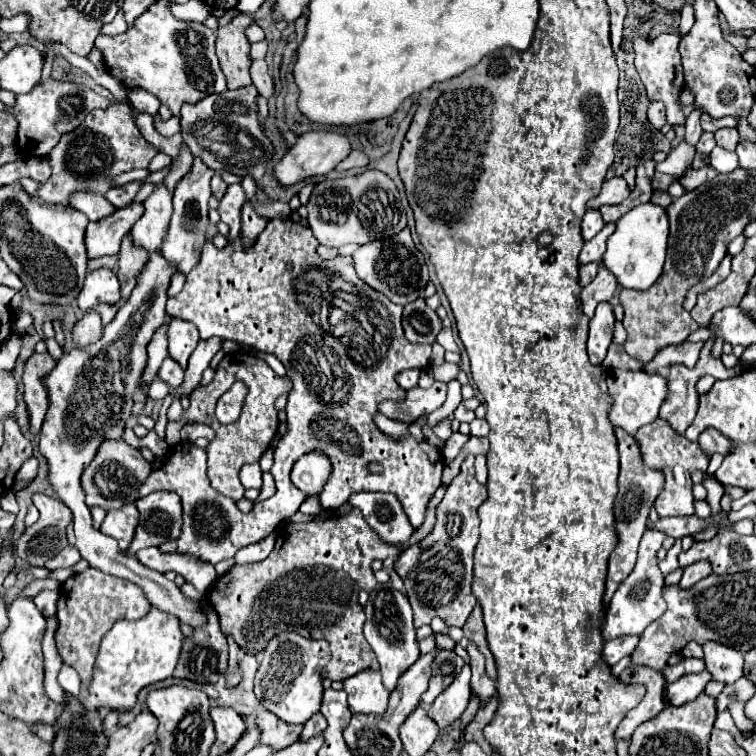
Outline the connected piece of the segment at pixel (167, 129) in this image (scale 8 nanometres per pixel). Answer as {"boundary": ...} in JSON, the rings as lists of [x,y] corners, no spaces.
{"boundary":[[[154,117],[156,129],[164,135],[164,137],[172,137],[176,133],[180,133],[180,117],[170,117],[168,121],[162,121],[160,117]]]}

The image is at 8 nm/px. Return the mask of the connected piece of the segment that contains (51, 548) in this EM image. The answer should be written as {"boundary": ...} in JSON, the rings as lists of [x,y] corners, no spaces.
{"boundary":[[[36,493],[32,501],[40,511],[40,521],[26,527],[16,545],[16,553],[30,565],[38,567],[56,557],[68,545],[66,527],[72,523],[72,511],[60,499],[44,493]]]}

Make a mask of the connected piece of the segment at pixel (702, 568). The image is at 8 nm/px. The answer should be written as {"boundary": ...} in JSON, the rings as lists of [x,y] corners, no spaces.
{"boundary":[[[698,561],[698,563],[692,563],[690,567],[684,569],[684,575],[680,579],[680,587],[688,589],[688,587],[694,587],[700,579],[708,577],[712,573],[712,567],[706,563],[706,561]]]}

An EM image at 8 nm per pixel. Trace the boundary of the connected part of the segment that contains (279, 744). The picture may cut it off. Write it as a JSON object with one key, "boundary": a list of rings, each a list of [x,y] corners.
{"boundary":[[[264,709],[258,711],[256,725],[262,729],[260,743],[266,743],[266,745],[274,747],[276,751],[292,745],[294,741],[298,741],[300,731],[304,727],[304,725],[284,723],[282,719],[276,719],[276,715],[272,715],[270,711],[264,711]]]}

